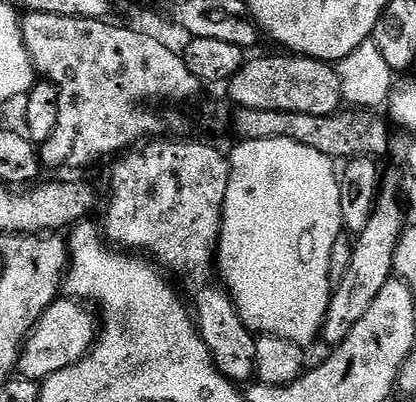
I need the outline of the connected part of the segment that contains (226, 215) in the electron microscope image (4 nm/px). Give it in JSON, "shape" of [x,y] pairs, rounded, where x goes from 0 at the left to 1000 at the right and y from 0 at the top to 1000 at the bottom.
{"shape":[[[692,346],[572,351],[565,363],[548,381],[553,443],[534,517],[534,582],[524,590],[522,687],[538,701],[577,794],[603,828],[743,861],[743,848],[767,846],[793,761],[798,711],[788,654],[798,644],[798,604],[827,580],[805,403],[769,386],[769,376],[750,376],[750,366],[731,366],[731,356],[702,356]]]}

